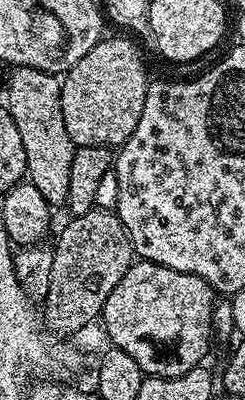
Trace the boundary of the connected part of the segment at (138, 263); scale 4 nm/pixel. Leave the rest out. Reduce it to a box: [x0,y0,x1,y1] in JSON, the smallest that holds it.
[101,259,217,377]

